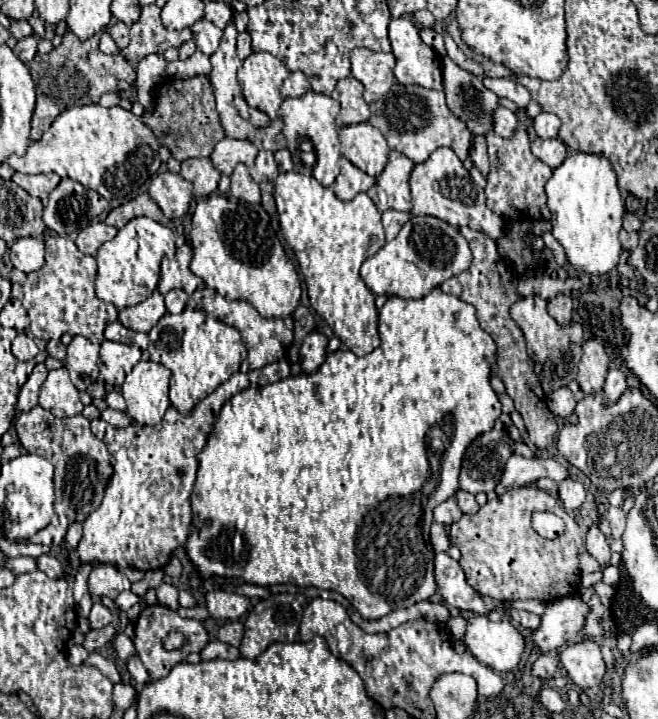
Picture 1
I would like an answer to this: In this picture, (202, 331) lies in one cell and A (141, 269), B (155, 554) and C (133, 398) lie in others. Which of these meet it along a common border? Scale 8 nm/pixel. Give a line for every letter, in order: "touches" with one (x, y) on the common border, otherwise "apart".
A: apart
B: touches (203, 398)
C: touches (169, 378)

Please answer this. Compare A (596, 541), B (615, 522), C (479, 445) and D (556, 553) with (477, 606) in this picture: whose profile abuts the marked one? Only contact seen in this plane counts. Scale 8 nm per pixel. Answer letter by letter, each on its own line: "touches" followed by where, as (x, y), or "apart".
A: apart
B: apart
C: apart
D: touches (474, 588)

